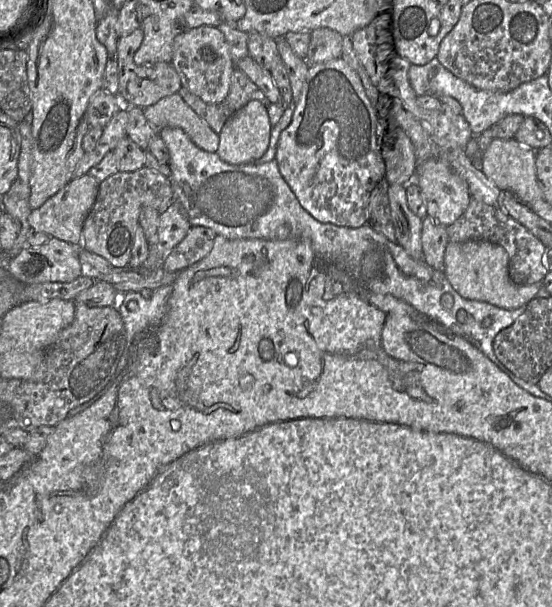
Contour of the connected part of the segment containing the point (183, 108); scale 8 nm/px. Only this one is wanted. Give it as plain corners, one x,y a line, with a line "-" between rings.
178,93
162,98
154,105
143,109
146,119
157,131
165,127
180,128
200,149
217,153
219,135

